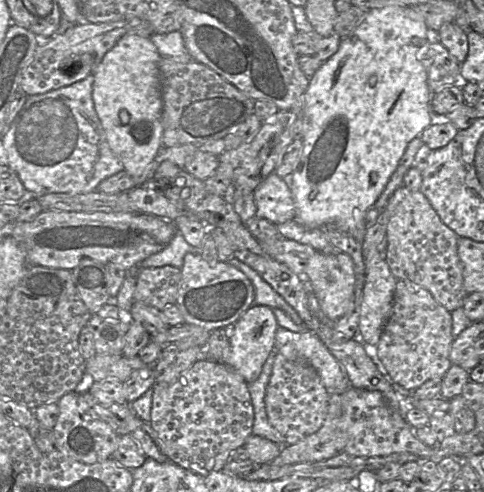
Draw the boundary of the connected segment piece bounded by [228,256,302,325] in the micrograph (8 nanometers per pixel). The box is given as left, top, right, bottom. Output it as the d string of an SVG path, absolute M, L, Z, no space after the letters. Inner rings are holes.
M235 256L228 262L242 271L252 282L255 288L254 305L268 306L271 309L280 309L297 325L302 325L301 318L297 312L262 278L257 271L240 261Z

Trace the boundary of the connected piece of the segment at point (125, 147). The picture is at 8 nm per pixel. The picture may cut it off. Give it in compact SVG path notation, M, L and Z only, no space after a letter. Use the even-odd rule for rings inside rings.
M127 34L103 56L93 72L92 99L95 111L105 131L106 139L113 153L120 159L124 169L135 181L136 186L145 186L151 181L157 165L155 157L162 146L162 93L159 71L161 55L148 37Z

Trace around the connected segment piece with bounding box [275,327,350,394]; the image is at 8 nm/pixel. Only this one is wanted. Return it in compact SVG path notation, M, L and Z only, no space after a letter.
M278 327L275 351L287 359L308 361L318 372L329 394L342 394L350 387L340 363L323 342L310 331L297 333Z

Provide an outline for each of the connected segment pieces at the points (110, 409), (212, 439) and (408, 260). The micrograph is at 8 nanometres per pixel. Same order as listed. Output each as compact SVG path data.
M93 402L92 409L100 419L108 423L119 435L131 434L142 423L142 420L136 416L130 404Z
M201 357L175 382L153 385L150 425L169 461L184 469L202 475L223 470L230 453L252 434L253 424L249 384L221 361Z
M401 186L389 197L386 209L388 223L385 260L392 274L397 279L408 280L424 287L449 312L461 308L468 294L464 288L463 264L457 250L459 236L442 222L427 197L419 190L413 191Z

